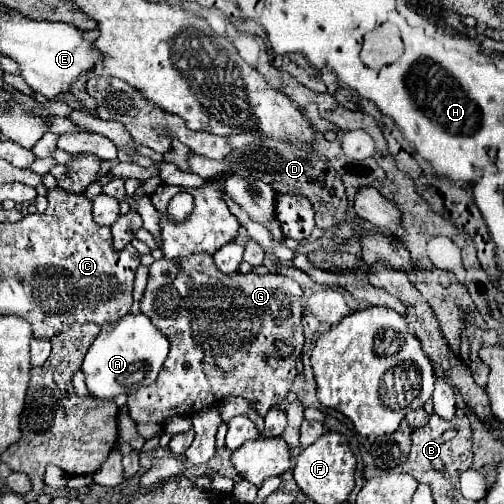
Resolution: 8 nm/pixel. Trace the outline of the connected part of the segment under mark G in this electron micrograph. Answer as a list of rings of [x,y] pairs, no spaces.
[[[191,254],[191,256],[185,256],[185,258],[177,258],[177,260],[155,260],[151,266],[149,266],[149,282],[147,282],[147,288],[145,288],[145,296],[141,300],[141,312],[145,316],[151,318],[151,322],[163,332],[163,336],[169,340],[171,344],[171,350],[169,350],[169,356],[155,380],[155,384],[151,386],[145,386],[137,392],[133,392],[129,396],[129,416],[135,424],[143,424],[143,422],[155,422],[155,424],[163,424],[169,416],[191,416],[193,412],[199,412],[203,408],[209,408],[213,404],[217,404],[219,400],[227,398],[227,396],[243,396],[245,400],[249,400],[251,404],[257,404],[257,410],[261,416],[267,414],[269,408],[273,408],[277,402],[285,400],[287,392],[291,390],[291,384],[297,376],[297,356],[301,356],[301,350],[303,350],[303,326],[301,326],[301,316],[303,316],[303,304],[301,304],[301,298],[303,298],[303,290],[301,286],[283,276],[283,274],[221,274],[217,272],[217,268],[213,268],[213,260],[209,254]]]

